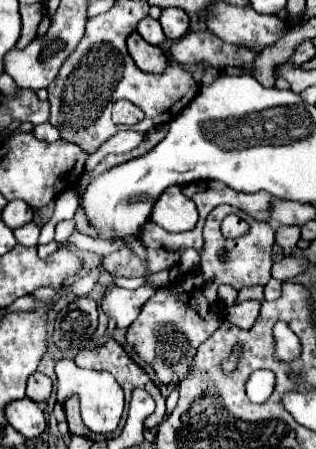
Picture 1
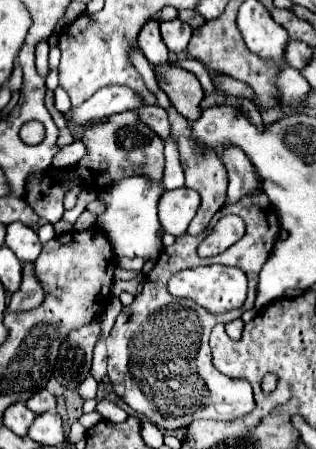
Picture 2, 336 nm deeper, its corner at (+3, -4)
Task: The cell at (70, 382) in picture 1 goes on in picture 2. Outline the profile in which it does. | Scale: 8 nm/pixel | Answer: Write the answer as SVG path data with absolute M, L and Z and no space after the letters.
M100 399L96 405L96 411L102 415L102 419L110 421L110 423L122 423L128 413L124 409L120 409L116 403L112 403L110 399Z

